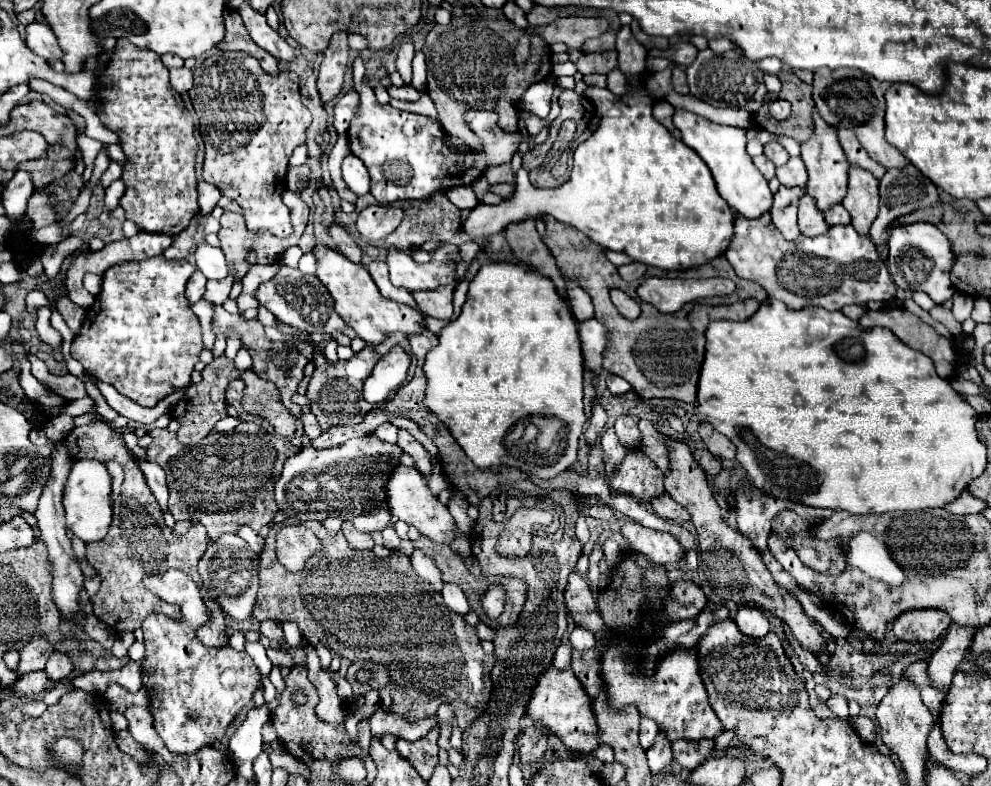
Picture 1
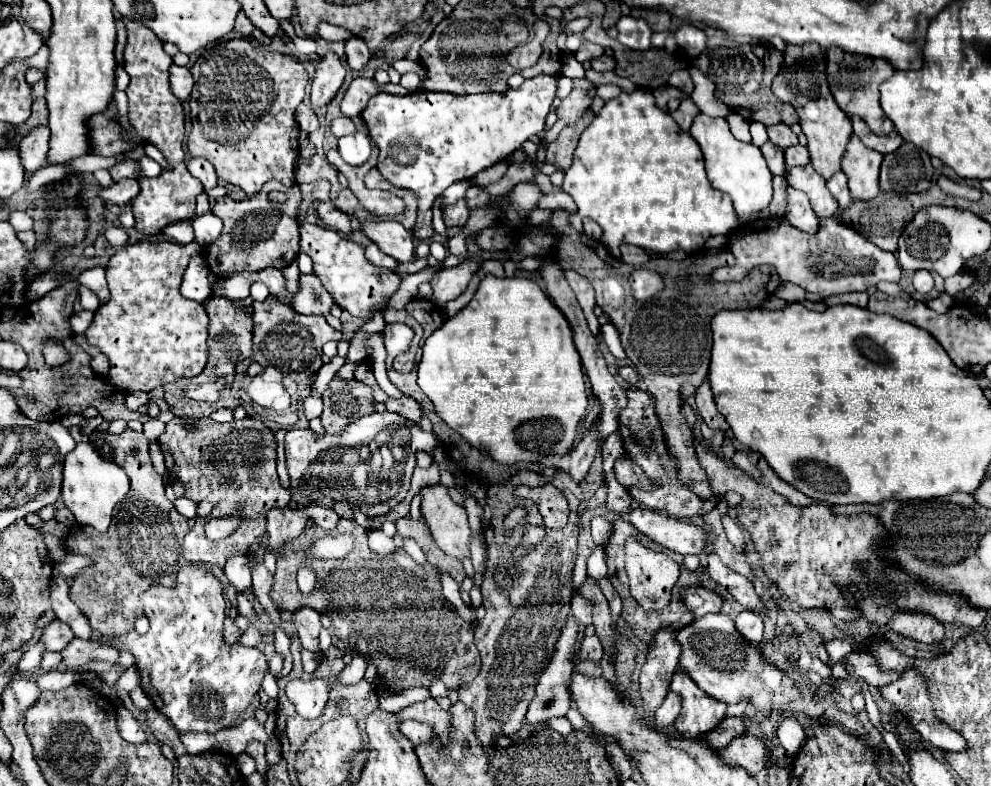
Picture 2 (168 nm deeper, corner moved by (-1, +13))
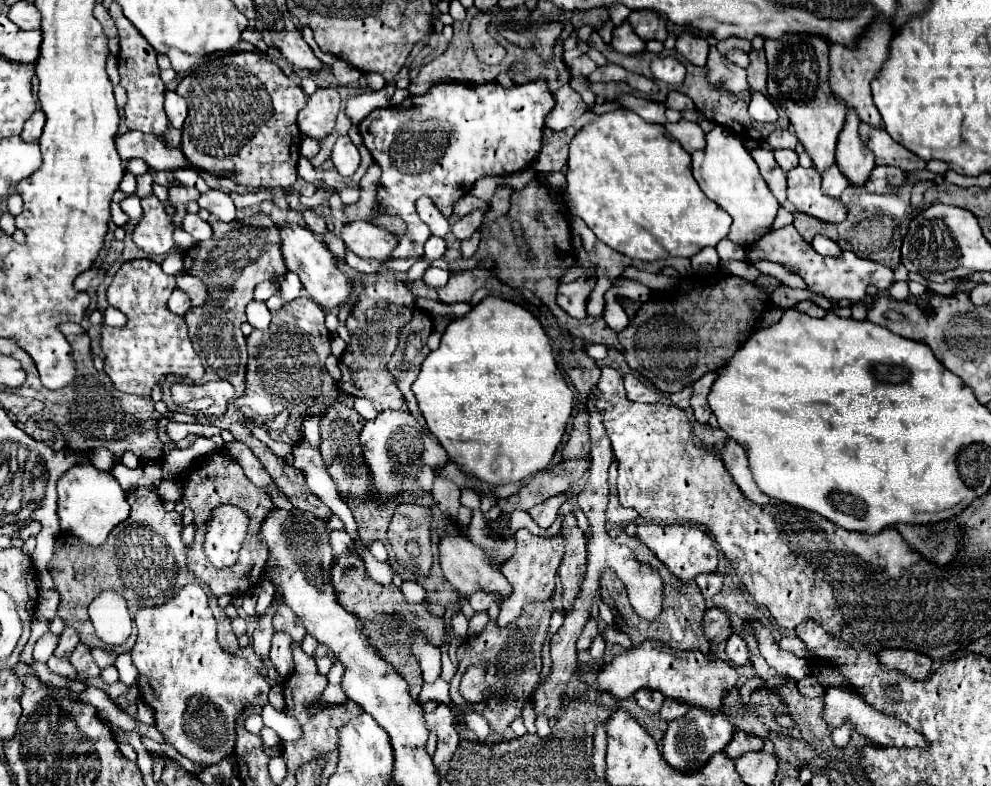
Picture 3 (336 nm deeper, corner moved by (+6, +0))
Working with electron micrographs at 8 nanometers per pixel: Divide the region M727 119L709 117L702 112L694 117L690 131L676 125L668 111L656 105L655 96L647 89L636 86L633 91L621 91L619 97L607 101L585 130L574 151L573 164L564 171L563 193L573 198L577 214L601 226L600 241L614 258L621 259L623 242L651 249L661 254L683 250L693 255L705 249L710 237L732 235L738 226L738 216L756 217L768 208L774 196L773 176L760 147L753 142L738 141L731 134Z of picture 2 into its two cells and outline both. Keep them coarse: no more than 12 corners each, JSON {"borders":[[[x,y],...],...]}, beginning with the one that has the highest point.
{"borders":[[[636,86],[564,171],[577,214],[693,255],[732,235],[699,143]],[[694,117],[711,186],[736,214],[756,217],[774,196],[760,147],[727,119]]]}

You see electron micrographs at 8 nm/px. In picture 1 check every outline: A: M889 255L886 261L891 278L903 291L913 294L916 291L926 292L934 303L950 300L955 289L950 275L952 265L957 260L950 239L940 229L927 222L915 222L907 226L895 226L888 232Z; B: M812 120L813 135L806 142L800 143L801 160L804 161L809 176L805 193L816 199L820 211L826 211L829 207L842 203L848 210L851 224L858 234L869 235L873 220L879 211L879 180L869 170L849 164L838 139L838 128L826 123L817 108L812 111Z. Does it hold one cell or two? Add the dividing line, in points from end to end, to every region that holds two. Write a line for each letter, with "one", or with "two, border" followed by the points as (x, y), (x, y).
A: one
B: two, border (850, 164), (847, 188), (841, 202)

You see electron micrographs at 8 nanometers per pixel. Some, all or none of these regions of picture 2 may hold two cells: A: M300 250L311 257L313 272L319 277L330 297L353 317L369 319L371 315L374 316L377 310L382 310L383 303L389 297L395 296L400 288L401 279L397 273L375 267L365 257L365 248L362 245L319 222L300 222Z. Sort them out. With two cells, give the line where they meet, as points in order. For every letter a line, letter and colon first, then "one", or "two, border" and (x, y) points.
A: one

